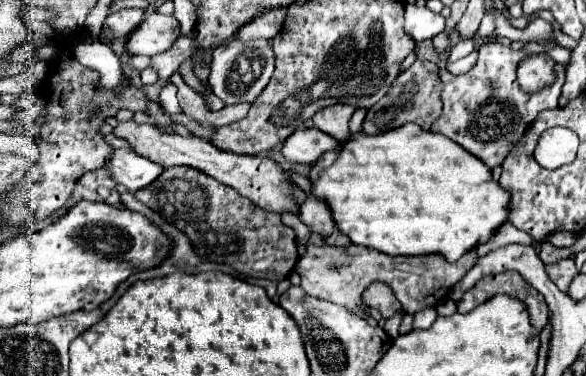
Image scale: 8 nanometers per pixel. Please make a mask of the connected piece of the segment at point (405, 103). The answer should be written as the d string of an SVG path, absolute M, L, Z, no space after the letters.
M415 60L415 64L407 70L403 70L397 80L391 84L389 92L367 110L367 116L363 120L363 134L381 134L387 130L393 130L401 124L407 122L415 122L419 124L423 130L429 130L431 124L435 122L435 118L441 114L441 84L437 80L437 72L439 68L429 62L429 60Z

